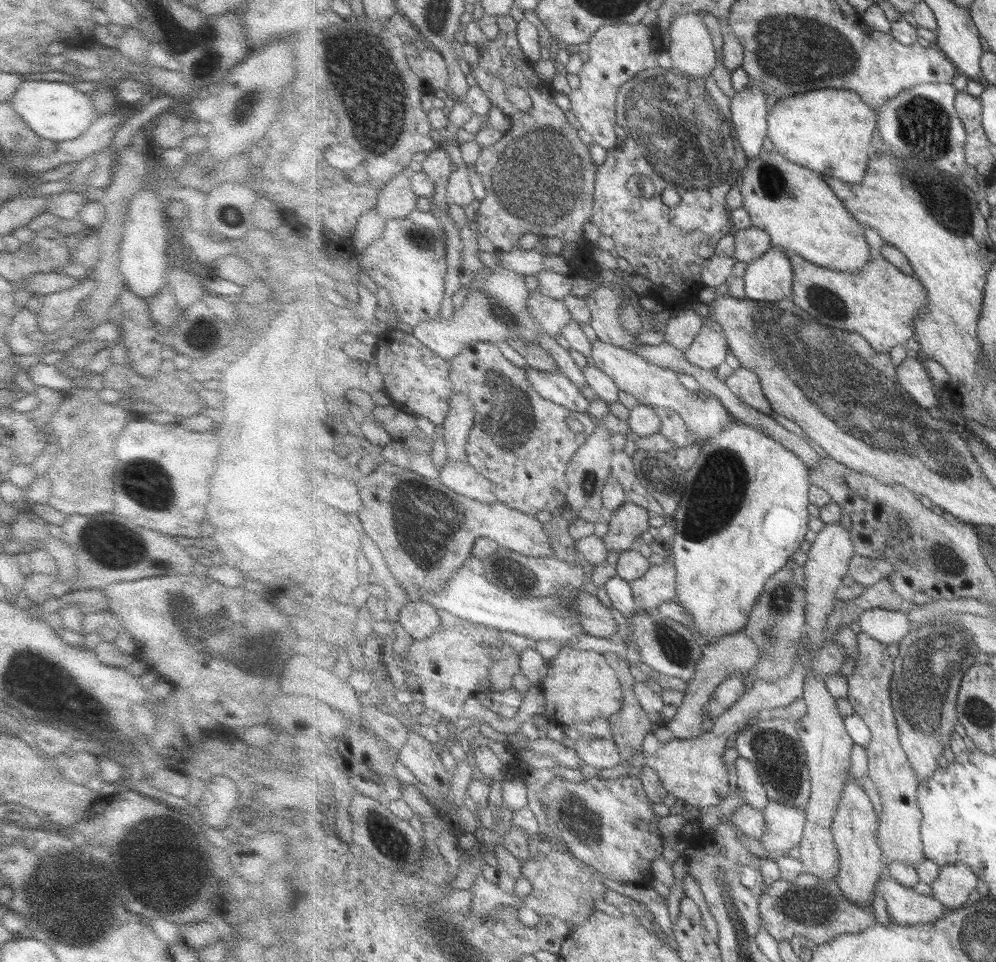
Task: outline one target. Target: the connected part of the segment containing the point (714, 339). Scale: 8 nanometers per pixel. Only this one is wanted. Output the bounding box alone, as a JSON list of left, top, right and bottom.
[683,322,729,371]

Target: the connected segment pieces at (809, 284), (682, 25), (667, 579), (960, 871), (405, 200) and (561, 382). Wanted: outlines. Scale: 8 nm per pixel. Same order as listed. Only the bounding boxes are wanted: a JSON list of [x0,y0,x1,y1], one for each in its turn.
[[787,252,929,353],[668,11,718,81],[632,561,678,611],[931,863,979,910],[377,171,420,220],[526,366,589,413]]

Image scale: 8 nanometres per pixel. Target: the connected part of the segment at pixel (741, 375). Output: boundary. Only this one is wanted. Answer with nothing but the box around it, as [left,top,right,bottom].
[726,365,773,415]

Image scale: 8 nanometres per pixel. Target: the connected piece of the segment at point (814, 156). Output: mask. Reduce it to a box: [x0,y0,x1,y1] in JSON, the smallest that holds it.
[768,88,878,184]

